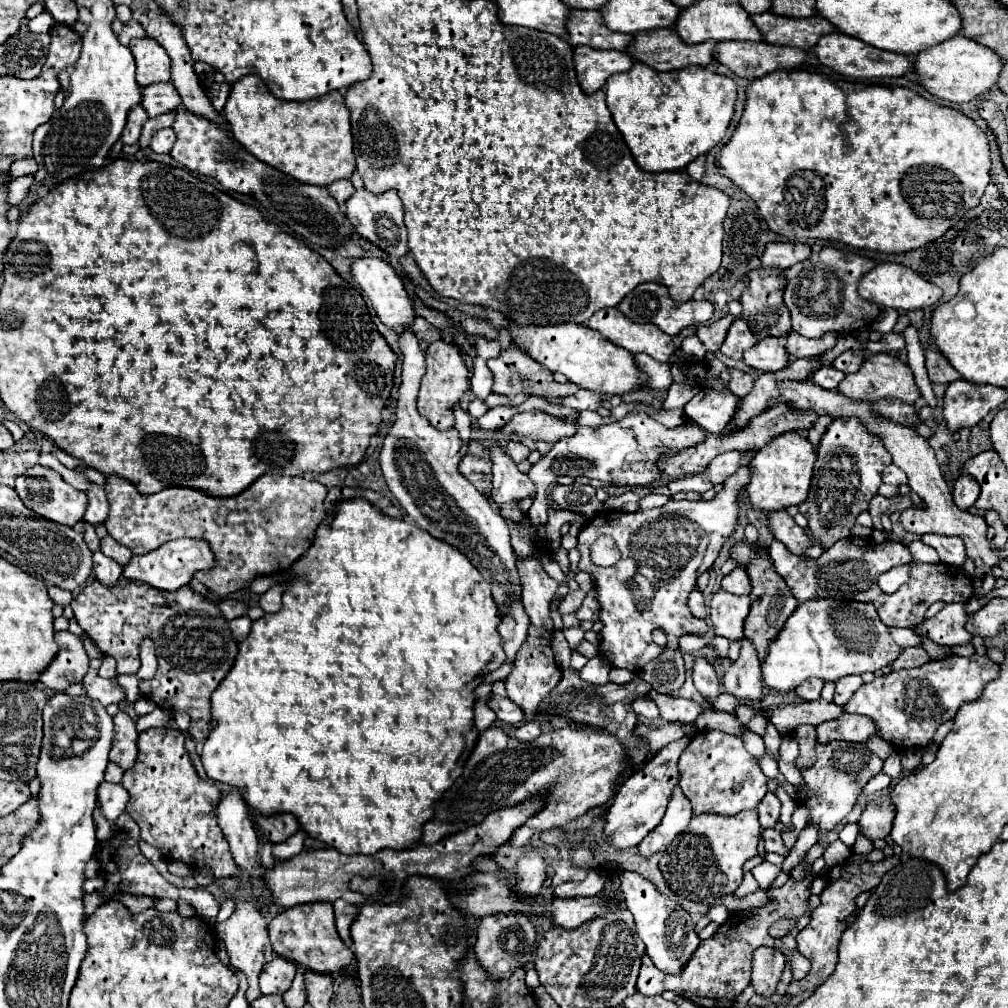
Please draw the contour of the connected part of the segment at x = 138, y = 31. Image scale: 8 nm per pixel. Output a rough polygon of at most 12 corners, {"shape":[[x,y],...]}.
{"shape":[[130,21],[120,31],[120,43],[128,45],[134,37],[148,37],[140,23]]}

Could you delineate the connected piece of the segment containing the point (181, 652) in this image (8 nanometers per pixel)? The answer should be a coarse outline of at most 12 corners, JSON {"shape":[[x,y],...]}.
{"shape":[[98,579],[72,599],[118,673],[140,641],[158,671],[146,699],[208,735],[210,695],[230,671],[228,621],[188,585]]}

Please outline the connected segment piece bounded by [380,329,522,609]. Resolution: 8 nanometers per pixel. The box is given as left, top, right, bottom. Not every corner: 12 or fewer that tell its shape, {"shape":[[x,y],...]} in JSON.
{"shape":[[402,331],[386,485],[458,547],[498,609],[522,595],[508,525],[460,475],[458,431],[416,411],[426,359]]}

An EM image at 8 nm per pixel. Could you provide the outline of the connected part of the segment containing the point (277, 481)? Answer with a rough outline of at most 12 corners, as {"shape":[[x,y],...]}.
{"shape":[[116,475],[104,525],[134,555],[204,537],[220,597],[312,545],[328,489],[262,475],[234,497],[140,495]]}

